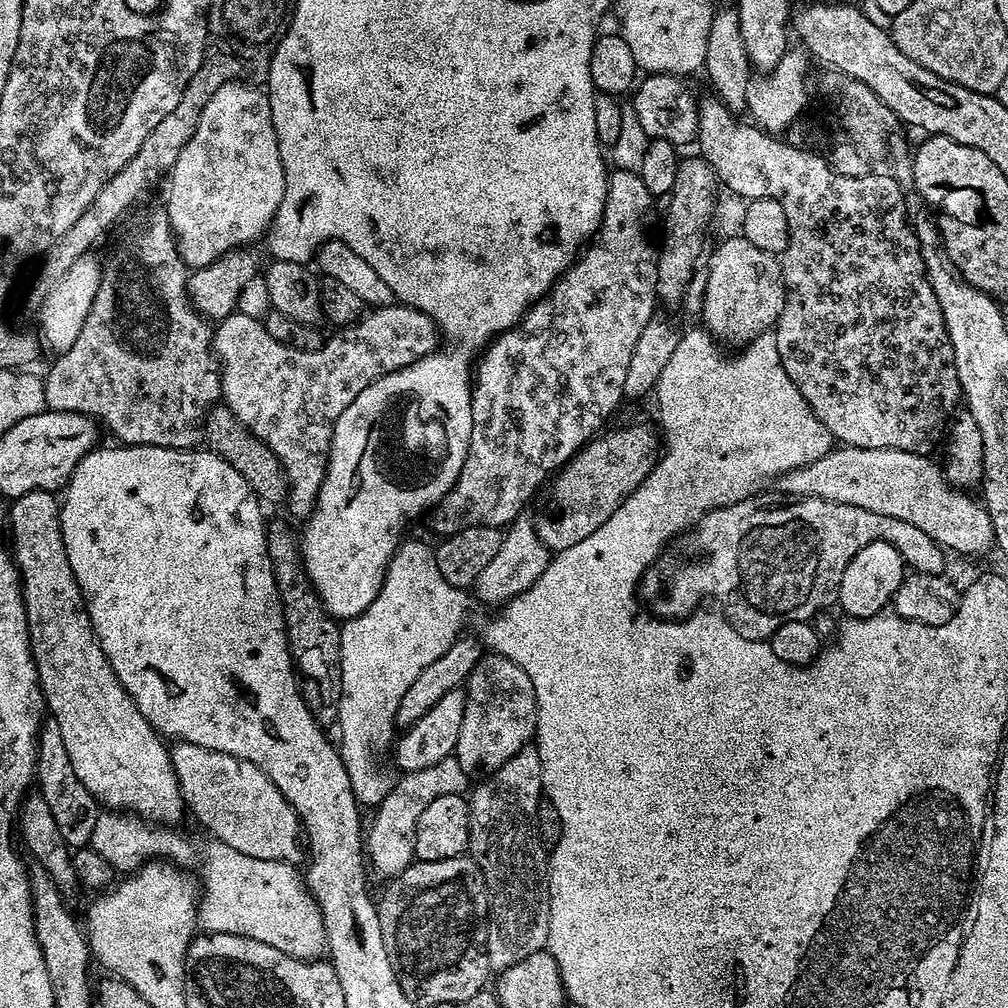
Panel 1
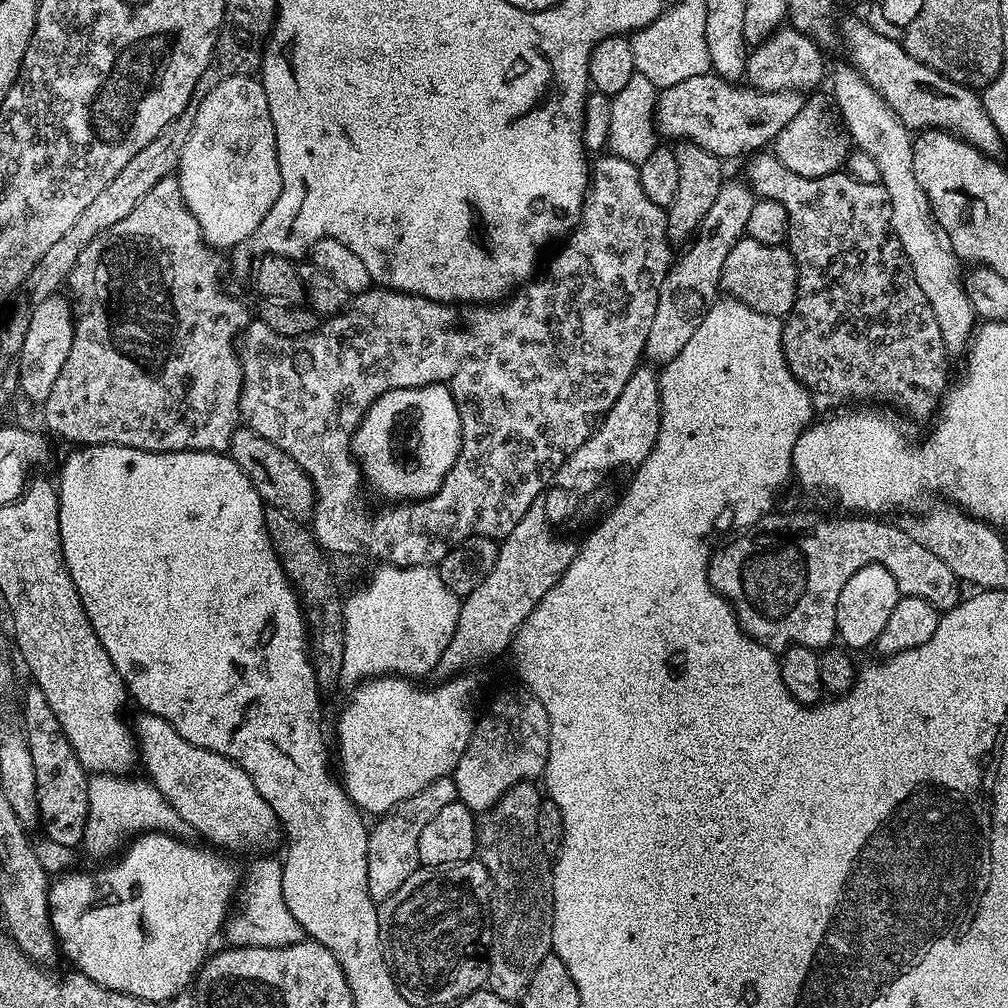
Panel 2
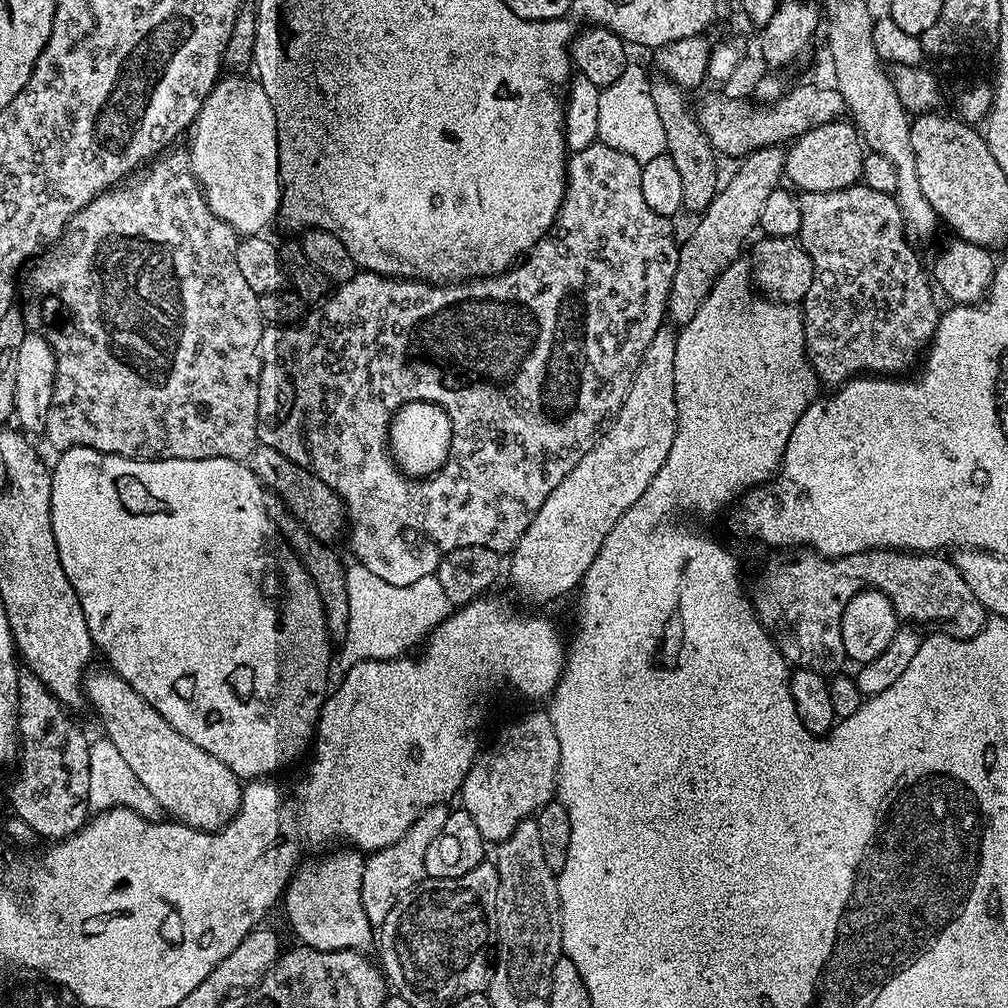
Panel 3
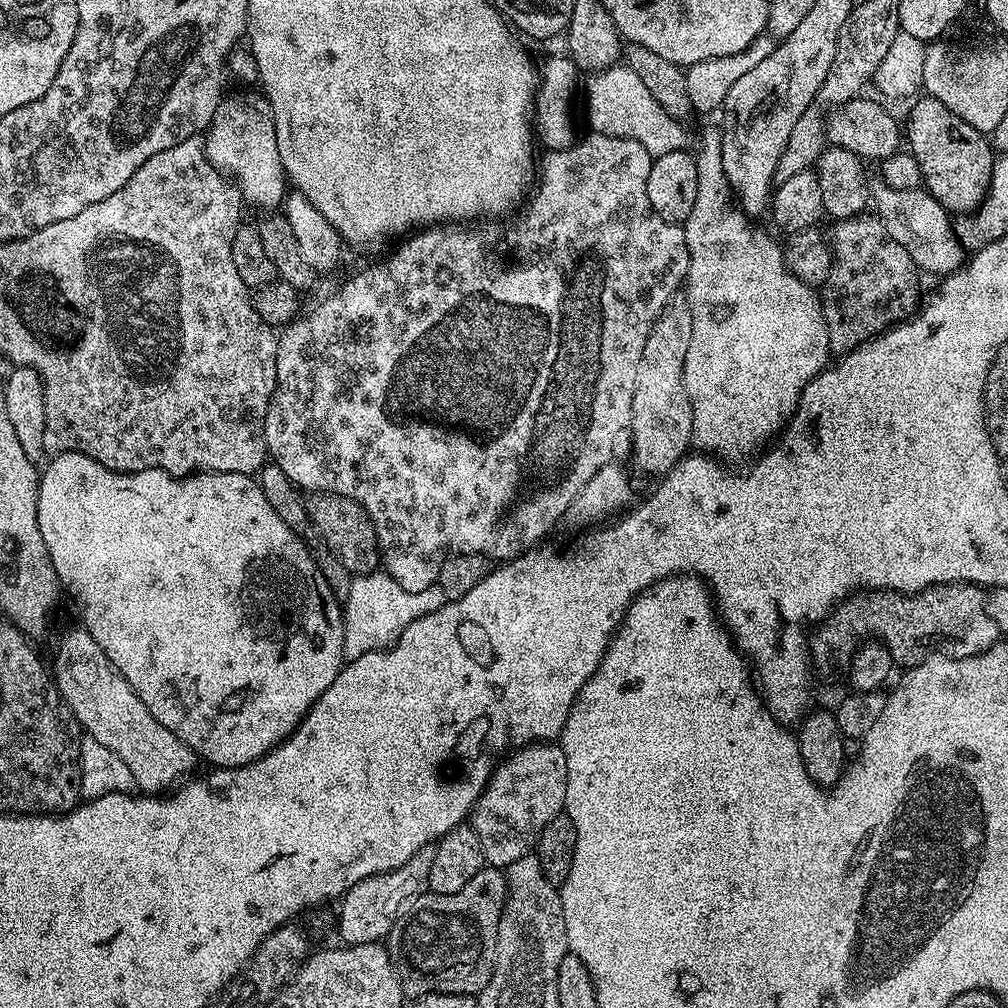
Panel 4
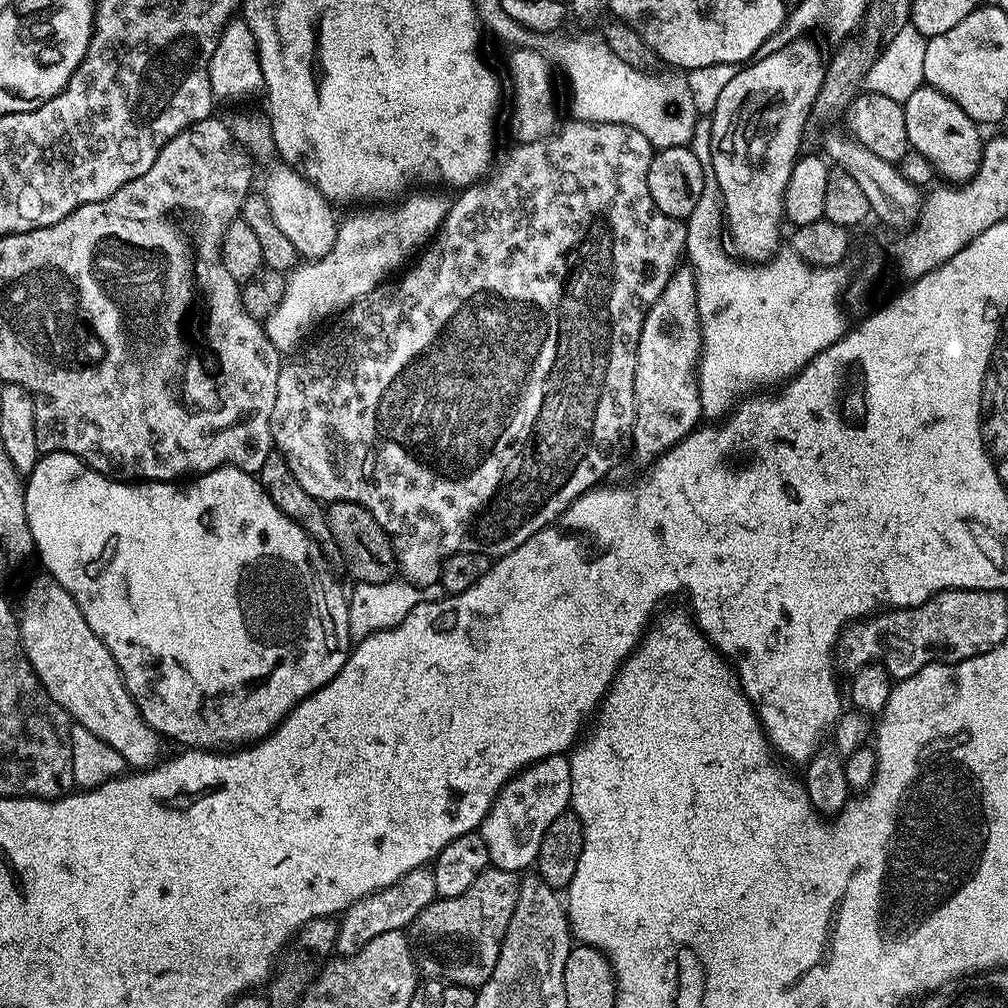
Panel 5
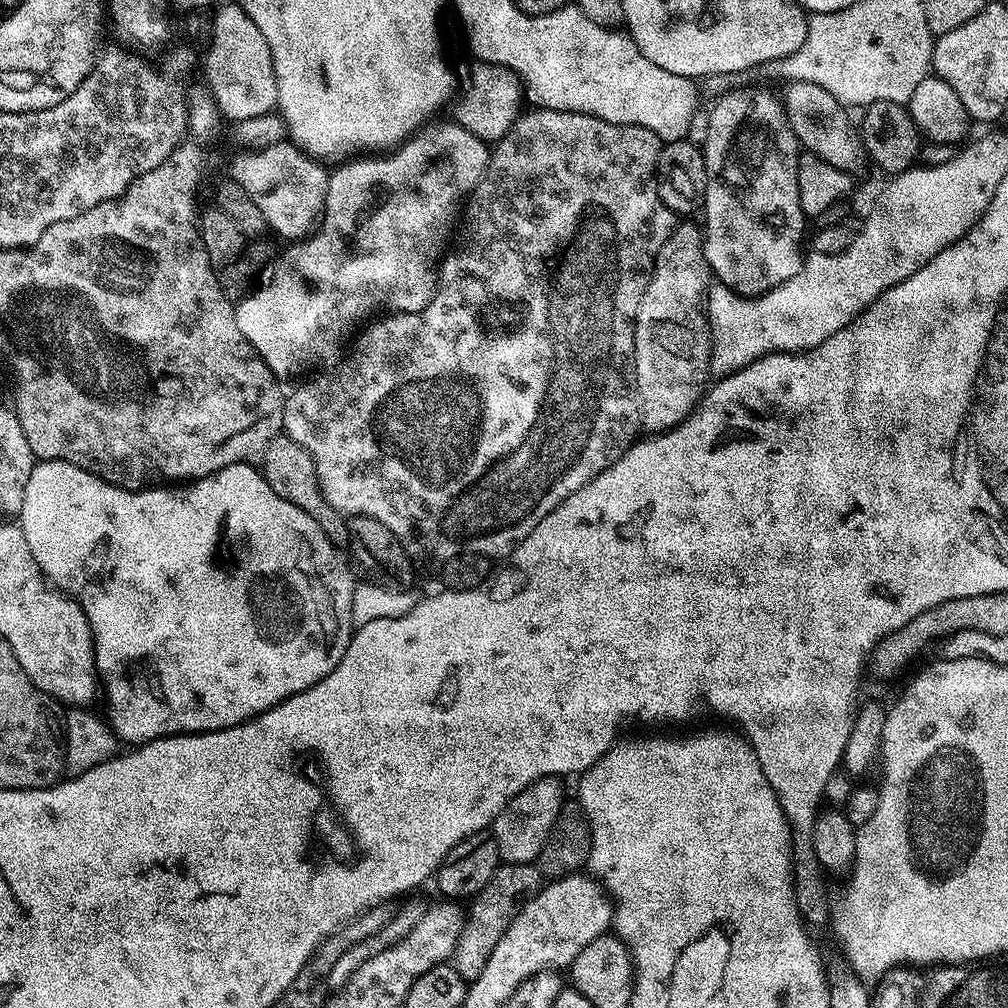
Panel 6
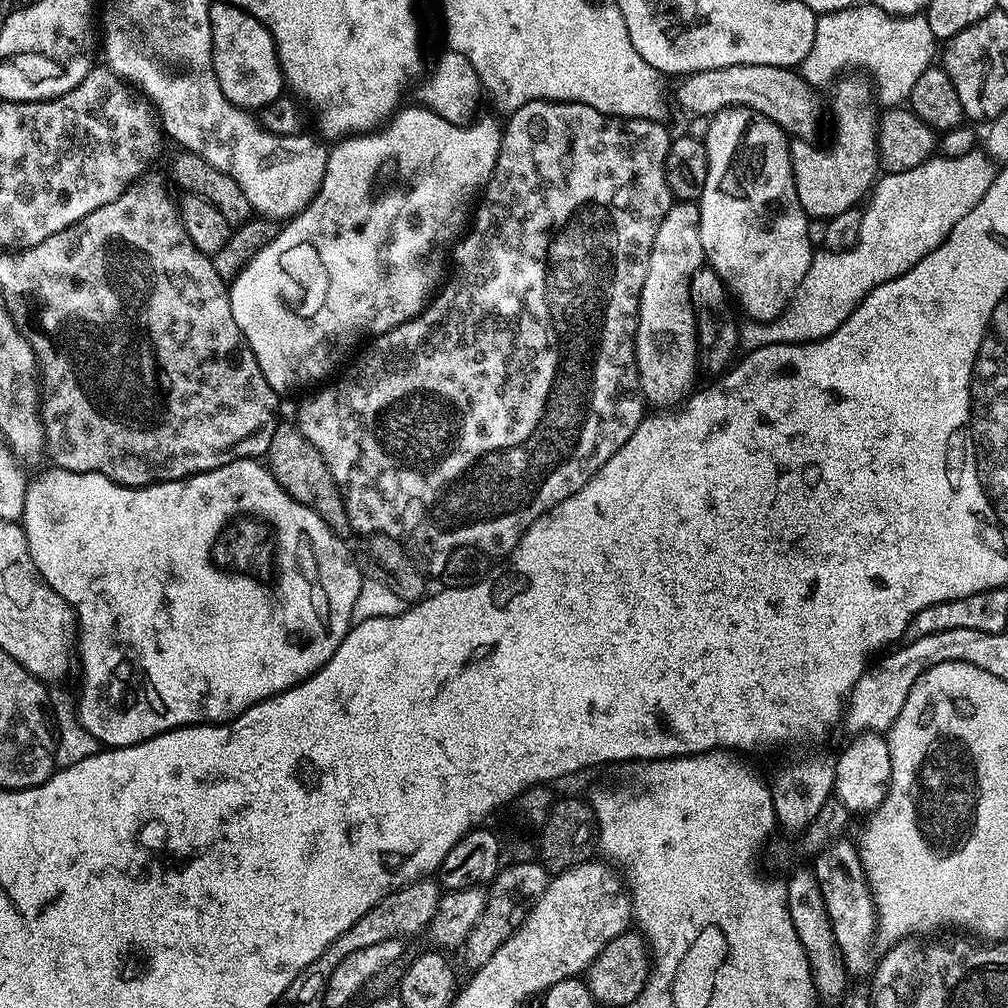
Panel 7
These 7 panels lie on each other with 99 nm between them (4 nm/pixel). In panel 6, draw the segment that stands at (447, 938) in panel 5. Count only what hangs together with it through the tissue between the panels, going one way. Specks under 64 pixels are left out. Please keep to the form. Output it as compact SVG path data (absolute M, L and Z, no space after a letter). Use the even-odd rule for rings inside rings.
M504 862L496 869L490 882L486 882L483 890L471 897L469 904L472 905L466 908L464 925L461 926L454 953L455 970L464 981L474 981L478 978L478 974L482 974L490 954L494 954L494 946L498 946L498 942L506 934L512 919L540 891L541 887L542 877L540 869L535 863L510 864Z

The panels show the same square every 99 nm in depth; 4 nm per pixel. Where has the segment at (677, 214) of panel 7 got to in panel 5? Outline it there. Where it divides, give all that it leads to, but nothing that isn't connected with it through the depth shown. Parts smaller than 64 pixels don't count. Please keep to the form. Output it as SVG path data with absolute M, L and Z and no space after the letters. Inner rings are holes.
M677 267L666 282L666 290L644 319L638 342L634 394L636 395L636 452L655 458L670 450L682 438L696 431L702 420L700 411L700 352L704 347L700 333L700 315L696 297L696 273L691 267ZM700 420L700 421L699 421Z

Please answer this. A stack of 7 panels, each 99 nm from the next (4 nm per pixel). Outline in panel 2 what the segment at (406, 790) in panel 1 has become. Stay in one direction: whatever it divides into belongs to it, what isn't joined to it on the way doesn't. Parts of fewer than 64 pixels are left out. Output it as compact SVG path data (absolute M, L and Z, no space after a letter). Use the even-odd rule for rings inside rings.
M439 778L408 800L401 800L391 812L381 815L376 825L371 825L368 834L368 889L373 900L379 902L390 898L390 894L394 894L394 890L416 872L420 864L418 837L422 835L426 822L430 822L442 806L450 806L457 800L455 779Z

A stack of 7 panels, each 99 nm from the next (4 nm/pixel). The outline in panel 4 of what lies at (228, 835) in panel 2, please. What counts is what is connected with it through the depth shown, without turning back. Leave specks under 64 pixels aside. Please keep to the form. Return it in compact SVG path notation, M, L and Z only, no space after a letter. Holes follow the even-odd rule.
M82 626L75 627L68 628L61 634L60 641L56 644L56 657L53 658L52 664L50 660L50 675L56 682L56 689L60 692L61 700L76 716L77 724L87 735L98 738L102 746L114 750L114 754L118 754L118 758L126 762L126 767L130 769L132 775L132 783L141 793L160 794L179 785L189 775L187 772L198 764L196 753L174 734L170 734L170 730L166 730L166 726L162 726L162 722L158 722L158 718L154 718L150 710L146 710L142 698L134 694L130 682L122 678L120 671L113 666L110 658L106 658L102 646L94 642L89 632Z

